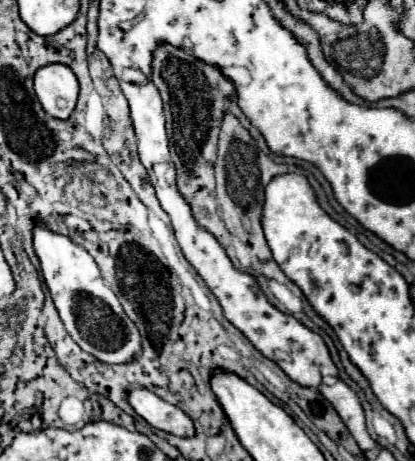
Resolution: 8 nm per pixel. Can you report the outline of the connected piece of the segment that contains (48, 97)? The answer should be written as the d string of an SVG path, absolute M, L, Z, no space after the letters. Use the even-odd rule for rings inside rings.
M46 64L34 74L34 88L42 108L54 118L68 118L76 106L78 80L66 64Z

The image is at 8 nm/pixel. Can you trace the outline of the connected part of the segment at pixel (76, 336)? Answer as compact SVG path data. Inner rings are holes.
M34 220L32 228L34 252L42 266L44 282L50 290L54 306L60 314L60 320L72 340L96 360L106 364L122 364L130 362L132 356L140 348L138 328L124 314L116 294L104 284L102 274L94 258L78 244L74 244L68 236L58 232L50 232L42 220Z

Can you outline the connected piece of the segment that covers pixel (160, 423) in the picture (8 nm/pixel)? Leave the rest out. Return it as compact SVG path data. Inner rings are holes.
M136 386L136 388L130 388L130 392L126 392L126 400L134 408L134 412L142 416L150 426L176 436L194 434L192 420L180 408L164 402L154 392Z

